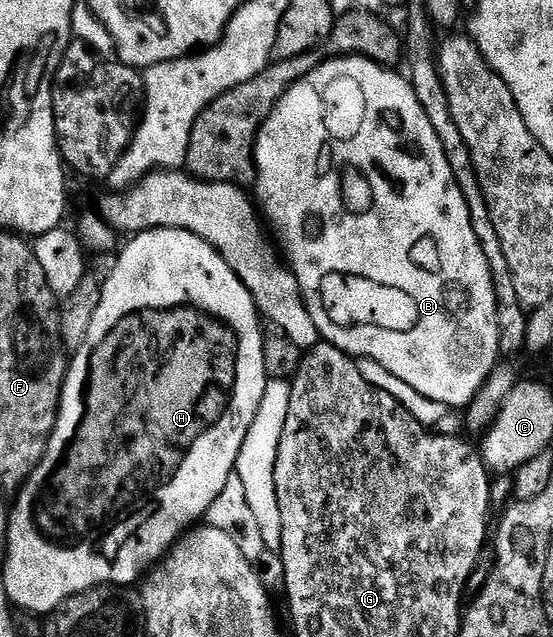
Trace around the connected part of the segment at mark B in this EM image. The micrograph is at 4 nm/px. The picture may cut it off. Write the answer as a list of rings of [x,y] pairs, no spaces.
[[[334,57],[322,60],[315,71],[296,81],[285,92],[283,99],[279,99],[271,115],[261,122],[261,129],[257,132],[255,201],[260,212],[267,218],[271,233],[273,228],[272,236],[279,242],[284,260],[293,270],[320,340],[341,349],[354,359],[369,357],[372,361],[377,361],[387,367],[391,375],[396,375],[398,379],[403,379],[403,383],[415,387],[419,395],[435,403],[448,405],[450,410],[461,411],[476,399],[477,392],[487,383],[502,356],[497,296],[487,255],[483,255],[483,247],[479,247],[479,239],[475,239],[471,215],[467,211],[463,191],[453,178],[447,155],[443,155],[443,143],[439,143],[439,135],[435,135],[435,127],[431,127],[427,111],[423,111],[412,81],[408,76],[401,74],[400,77],[397,72],[396,68],[381,65],[369,57]]]

